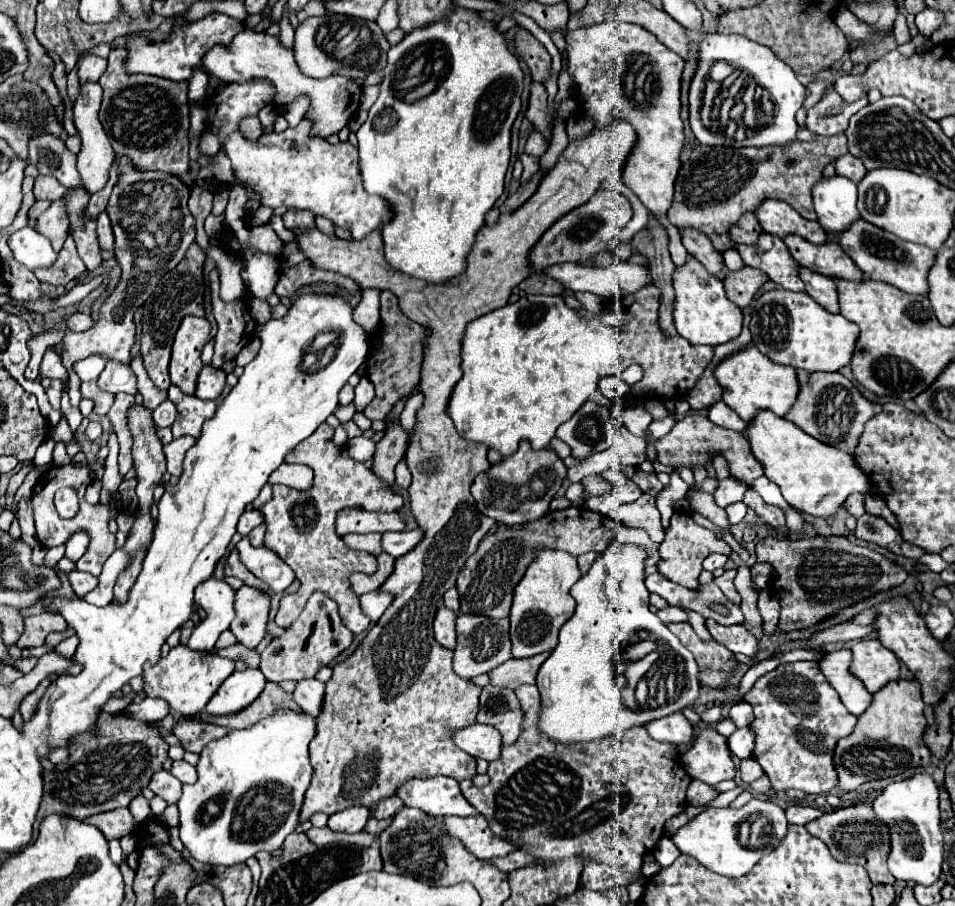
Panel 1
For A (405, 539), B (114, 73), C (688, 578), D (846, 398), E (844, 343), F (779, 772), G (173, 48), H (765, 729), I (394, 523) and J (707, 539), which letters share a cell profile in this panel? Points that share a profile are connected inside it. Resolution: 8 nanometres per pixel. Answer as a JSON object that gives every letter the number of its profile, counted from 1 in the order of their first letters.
{"A":1,"B":2,"C":3,"D":4,"E":5,"F":6,"G":7,"H":6,"I":8,"J":3}

